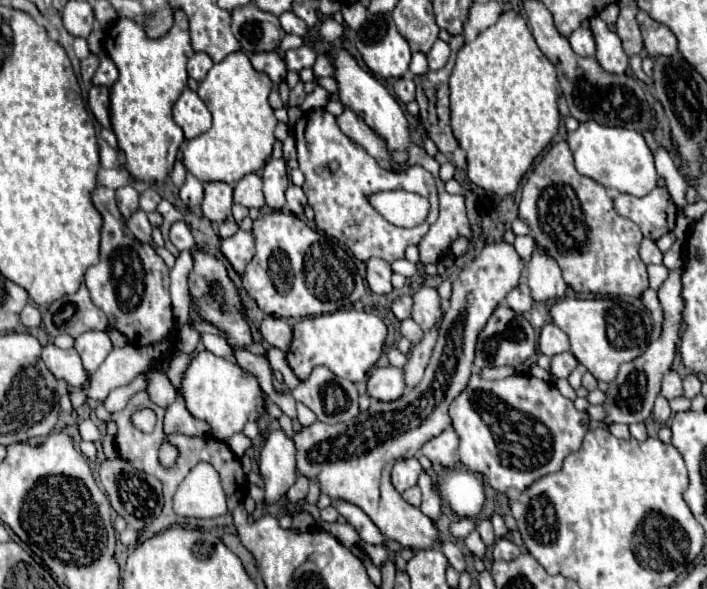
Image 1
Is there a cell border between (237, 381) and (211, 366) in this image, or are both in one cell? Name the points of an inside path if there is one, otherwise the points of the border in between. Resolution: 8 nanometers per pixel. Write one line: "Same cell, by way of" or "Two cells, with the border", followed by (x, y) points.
Same cell, by way of (222, 375)

